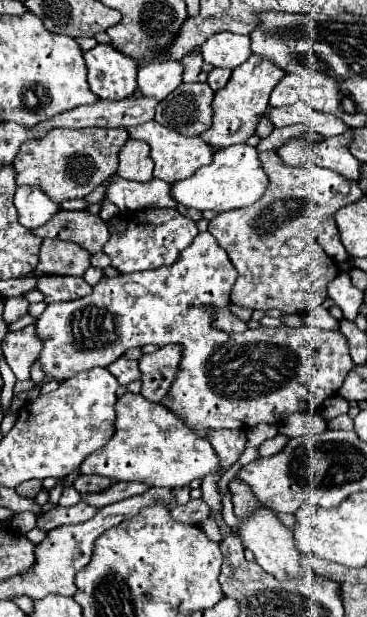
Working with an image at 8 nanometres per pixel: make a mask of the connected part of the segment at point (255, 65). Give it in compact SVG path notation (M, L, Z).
M252 54L244 64L232 70L228 84L214 94L214 124L200 138L208 142L212 148L244 144L256 132L258 116L266 114L268 96L272 94L274 86L282 76L286 76L284 70L274 66L270 60L258 58L256 54Z

